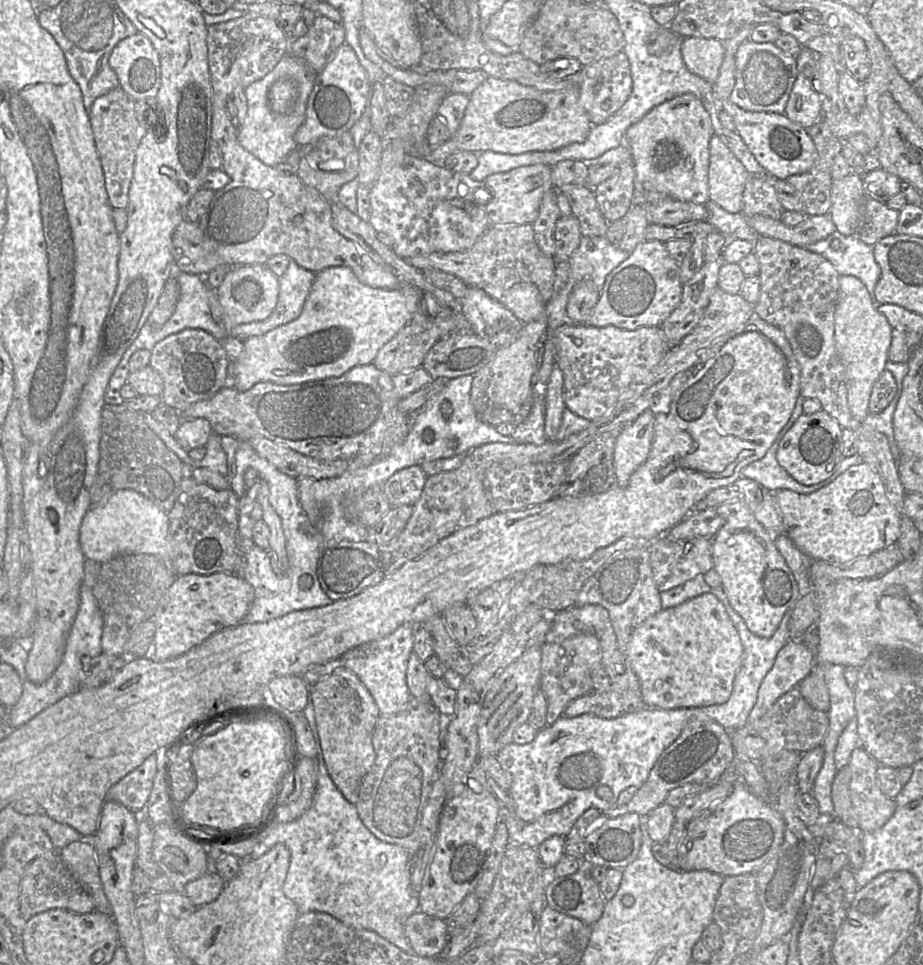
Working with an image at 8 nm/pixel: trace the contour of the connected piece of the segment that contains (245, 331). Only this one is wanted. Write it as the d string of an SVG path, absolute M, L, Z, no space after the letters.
M290 259L288 268L279 277L279 294L276 307L269 317L234 326L231 336L244 340L263 335L280 325L296 319L302 312L316 273Z

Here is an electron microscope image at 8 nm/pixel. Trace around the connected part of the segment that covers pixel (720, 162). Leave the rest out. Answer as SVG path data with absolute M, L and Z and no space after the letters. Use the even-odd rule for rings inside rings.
M716 135L710 139L709 152L709 201L729 213L742 213L743 192L750 174Z

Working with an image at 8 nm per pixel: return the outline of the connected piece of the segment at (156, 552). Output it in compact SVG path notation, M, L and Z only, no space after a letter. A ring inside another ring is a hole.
M121 489L91 506L80 526L79 542L86 559L105 563L125 554L149 554L159 558L175 575L168 541L167 513L132 489Z

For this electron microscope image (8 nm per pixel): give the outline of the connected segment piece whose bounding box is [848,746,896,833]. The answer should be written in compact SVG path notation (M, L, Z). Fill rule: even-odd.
M861 746L852 752L850 799L858 816L860 833L881 828L894 814L896 803L886 797L877 782L879 763Z

